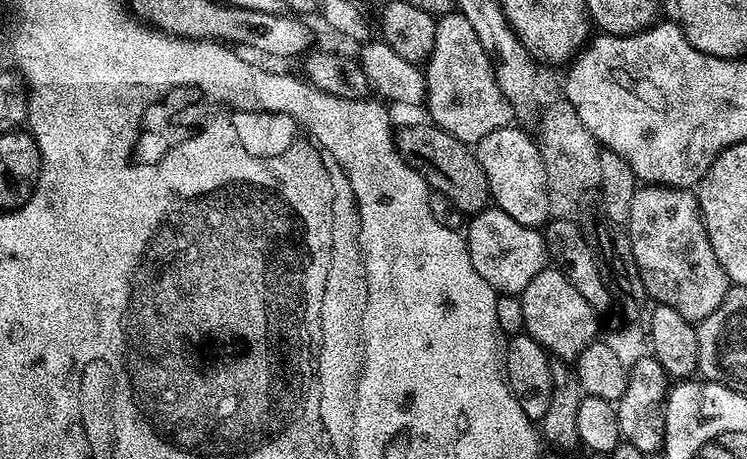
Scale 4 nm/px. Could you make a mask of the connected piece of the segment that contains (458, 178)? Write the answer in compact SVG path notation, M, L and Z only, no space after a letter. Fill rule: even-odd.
M431 122L423 123L416 124L413 128L404 128L401 132L399 129L395 133L396 149L400 151L401 158L407 160L409 166L427 182L431 191L446 194L446 198L450 198L450 202L456 207L457 213L464 214L464 212L468 212L467 214L475 214L483 212L485 208L489 207L490 197L488 195L486 174L482 174L482 166L478 166L475 151L458 138L446 134L446 130L437 128L435 124Z

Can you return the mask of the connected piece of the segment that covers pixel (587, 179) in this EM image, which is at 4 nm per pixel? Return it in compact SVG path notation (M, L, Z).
M560 100L545 110L540 120L538 143L543 165L546 166L547 190L551 208L549 215L555 219L571 219L579 211L585 199L586 190L593 191L599 187L602 148L582 124L572 104L566 100Z

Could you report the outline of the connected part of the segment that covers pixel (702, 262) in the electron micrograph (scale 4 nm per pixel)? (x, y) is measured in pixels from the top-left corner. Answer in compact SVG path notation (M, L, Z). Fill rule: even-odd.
M659 184L637 187L634 203L630 206L626 235L644 283L645 293L655 303L674 306L674 310L678 310L682 318L693 322L710 318L710 314L714 314L714 310L722 306L730 281L726 270L722 270L722 262L718 262L718 254L714 254L714 246L710 246L695 191L686 188L662 188Z

